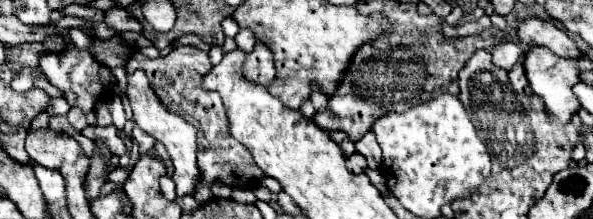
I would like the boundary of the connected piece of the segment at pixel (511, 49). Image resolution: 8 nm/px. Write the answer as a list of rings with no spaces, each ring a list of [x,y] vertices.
[[[501,42],[493,48],[493,64],[503,68],[503,70],[511,70],[517,60],[523,56],[523,48],[515,42]]]

